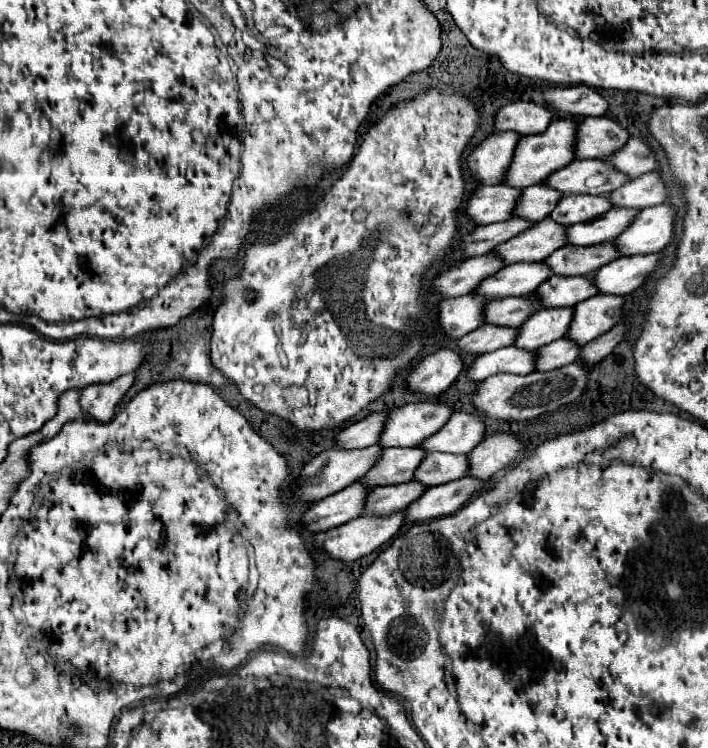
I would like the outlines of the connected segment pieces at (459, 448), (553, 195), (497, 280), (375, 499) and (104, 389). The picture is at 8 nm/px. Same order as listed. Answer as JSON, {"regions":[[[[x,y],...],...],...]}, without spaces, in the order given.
{"regions":[[[[453,413],[445,427],[437,431],[433,437],[425,439],[419,449],[425,453],[453,453],[453,455],[467,455],[481,443],[485,435],[485,425],[479,415],[469,413]]],[[[543,183],[525,187],[521,191],[521,199],[517,199],[517,211],[513,215],[537,223],[537,221],[549,217],[549,213],[553,211],[553,207],[557,205],[557,201],[561,197],[563,197],[561,193],[553,191],[551,187],[547,187]]],[[[515,263],[505,265],[501,271],[485,277],[471,295],[483,299],[503,299],[503,297],[527,297],[553,273],[545,263]]],[[[407,481],[399,485],[385,485],[385,487],[373,487],[365,499],[363,517],[389,517],[395,511],[403,511],[409,503],[413,503],[427,487],[421,487],[421,483]]],[[[135,373],[123,375],[111,383],[105,385],[89,385],[81,389],[79,405],[81,409],[87,409],[87,415],[93,417],[95,421],[107,423],[115,415],[115,407],[127,393],[127,389],[133,385]]]]}

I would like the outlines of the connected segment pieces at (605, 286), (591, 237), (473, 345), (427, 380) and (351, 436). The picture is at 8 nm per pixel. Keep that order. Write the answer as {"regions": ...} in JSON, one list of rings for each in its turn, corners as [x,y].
{"regions":[[[[659,255],[619,257],[597,269],[593,283],[601,295],[627,295],[635,291],[655,271]]],[[[611,209],[605,215],[599,215],[597,219],[589,223],[575,223],[565,229],[565,241],[567,245],[575,247],[587,247],[587,245],[599,245],[603,241],[613,241],[625,227],[633,221],[633,215],[637,211],[631,209]]],[[[481,325],[475,331],[467,333],[465,337],[457,339],[455,345],[457,349],[471,353],[471,355],[481,355],[489,353],[507,345],[513,345],[517,337],[517,329],[511,327],[497,327],[497,325]]],[[[439,349],[423,357],[405,375],[405,387],[423,395],[441,395],[457,379],[463,369],[463,361],[455,349]]],[[[387,411],[383,413],[373,413],[369,417],[365,417],[363,421],[357,421],[349,427],[345,427],[337,437],[337,447],[339,449],[359,449],[359,447],[371,447],[377,443],[381,431],[383,431],[383,423],[385,423]]]]}

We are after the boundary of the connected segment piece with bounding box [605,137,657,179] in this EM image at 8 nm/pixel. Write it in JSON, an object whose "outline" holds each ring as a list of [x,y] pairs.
{"outline":[[[631,137],[625,147],[621,147],[619,153],[609,155],[609,159],[605,159],[613,169],[625,173],[629,179],[637,179],[643,173],[649,173],[655,169],[657,165],[657,157],[653,155],[653,151],[649,149],[649,145],[641,139]]]}

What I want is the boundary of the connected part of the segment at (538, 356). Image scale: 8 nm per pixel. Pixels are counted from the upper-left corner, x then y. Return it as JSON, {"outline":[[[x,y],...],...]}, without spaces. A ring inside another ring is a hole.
{"outline":[[[557,339],[535,351],[535,371],[553,371],[579,359],[581,347],[569,339]]]}

